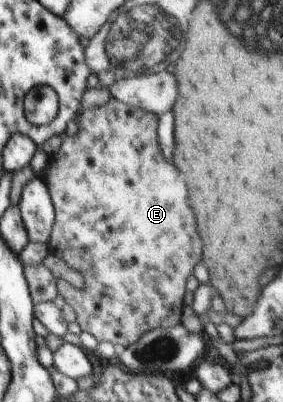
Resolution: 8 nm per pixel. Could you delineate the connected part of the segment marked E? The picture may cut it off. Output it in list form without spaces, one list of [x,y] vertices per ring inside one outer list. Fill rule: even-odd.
[[[112,98],[106,105],[96,106],[94,109],[81,111],[79,133],[76,137],[67,136],[63,139],[61,149],[50,155],[48,169],[44,176],[40,177],[48,186],[53,206],[55,207],[55,220],[51,229],[51,237],[48,241],[49,251],[57,255],[66,265],[79,271],[84,278],[84,287],[76,288],[68,281],[58,278],[57,290],[76,312],[76,323],[80,325],[81,331],[87,331],[94,335],[98,342],[110,341],[113,345],[128,347],[138,341],[146,332],[156,328],[171,328],[181,323],[183,314],[184,293],[186,293],[186,279],[192,275],[194,266],[202,259],[202,239],[196,231],[196,219],[188,205],[188,189],[186,181],[180,177],[176,167],[168,163],[162,155],[159,146],[157,127],[159,116],[150,113],[141,107],[134,107],[123,101]]]

